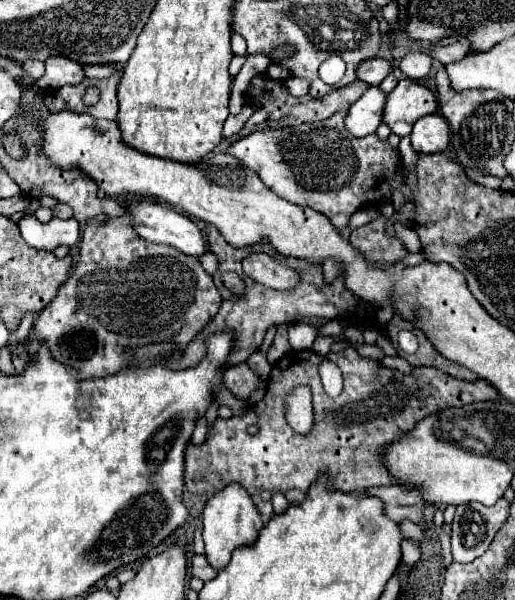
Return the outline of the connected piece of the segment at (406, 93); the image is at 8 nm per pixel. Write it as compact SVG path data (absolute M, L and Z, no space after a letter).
M400 79L396 89L388 93L386 109L384 109L384 123L396 133L398 137L406 137L412 131L412 125L428 113L438 111L436 95L412 81L412 79Z

